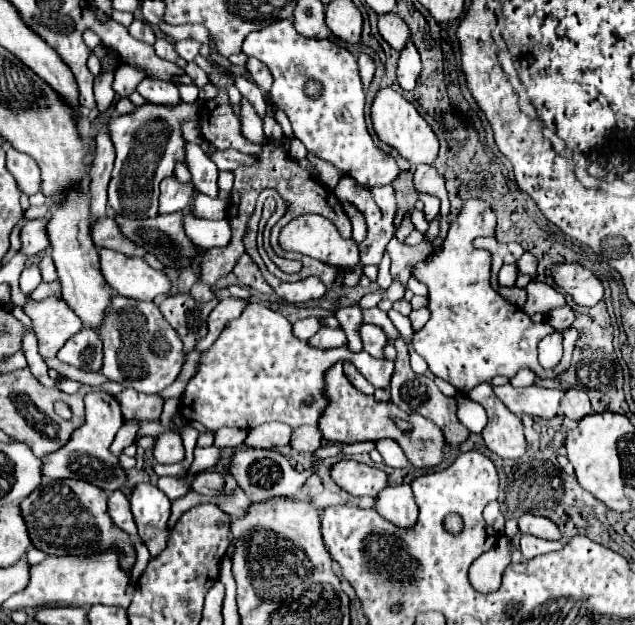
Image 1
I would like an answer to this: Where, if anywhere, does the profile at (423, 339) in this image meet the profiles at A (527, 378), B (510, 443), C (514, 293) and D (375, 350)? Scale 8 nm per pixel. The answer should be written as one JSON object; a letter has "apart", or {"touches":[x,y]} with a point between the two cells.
{"A":{"touches":[526,369]},"B":{"touches":[477,385]},"C":{"touches":[509,301]},"D":"apart"}

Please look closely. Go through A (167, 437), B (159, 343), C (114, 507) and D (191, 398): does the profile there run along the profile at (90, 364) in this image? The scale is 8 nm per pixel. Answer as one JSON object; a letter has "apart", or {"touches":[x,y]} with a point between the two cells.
{"A":"apart","B":{"touches":[101,348]},"C":"apart","D":"apart"}

